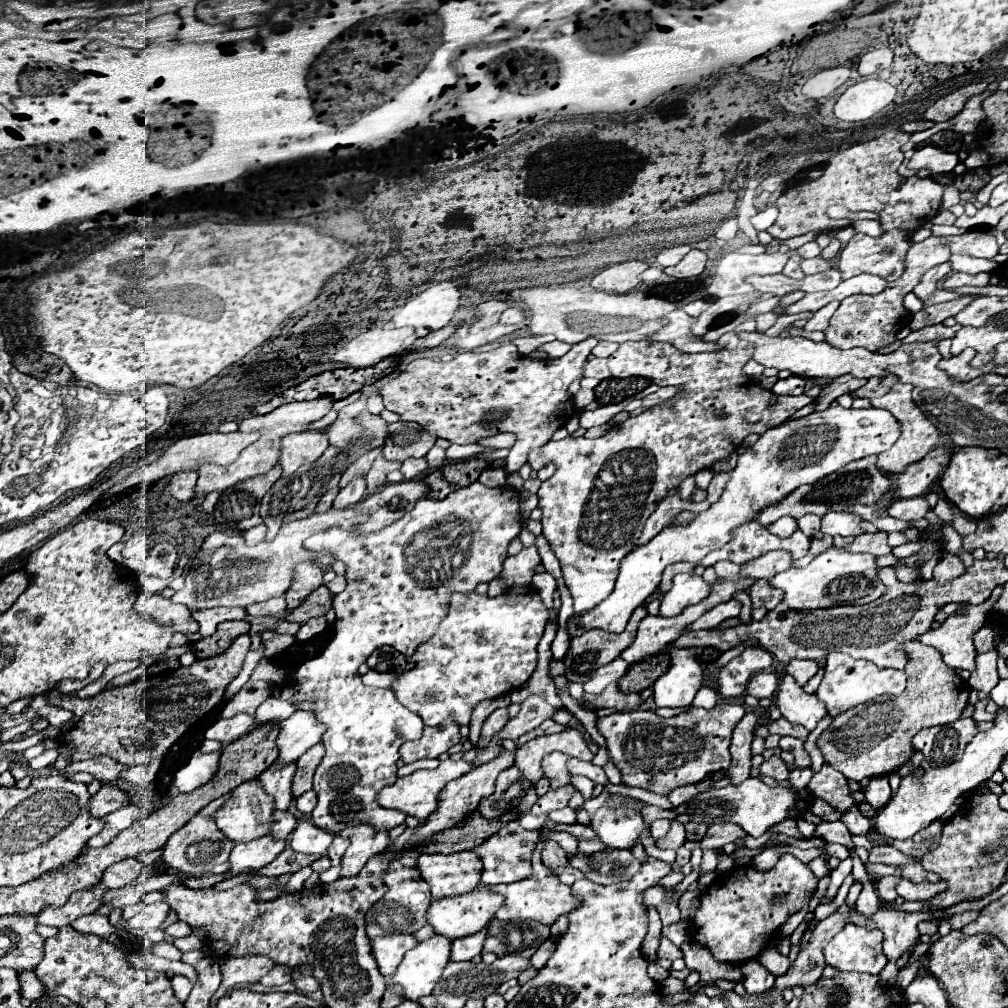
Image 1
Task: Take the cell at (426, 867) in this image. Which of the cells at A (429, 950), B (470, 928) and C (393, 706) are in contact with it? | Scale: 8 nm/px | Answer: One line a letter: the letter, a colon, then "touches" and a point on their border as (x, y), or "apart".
A: apart
B: touches (454, 895)
C: apart

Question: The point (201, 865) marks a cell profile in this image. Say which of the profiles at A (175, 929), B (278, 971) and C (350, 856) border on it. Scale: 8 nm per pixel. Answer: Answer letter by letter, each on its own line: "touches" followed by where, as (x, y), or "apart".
A: apart
B: apart
C: apart

